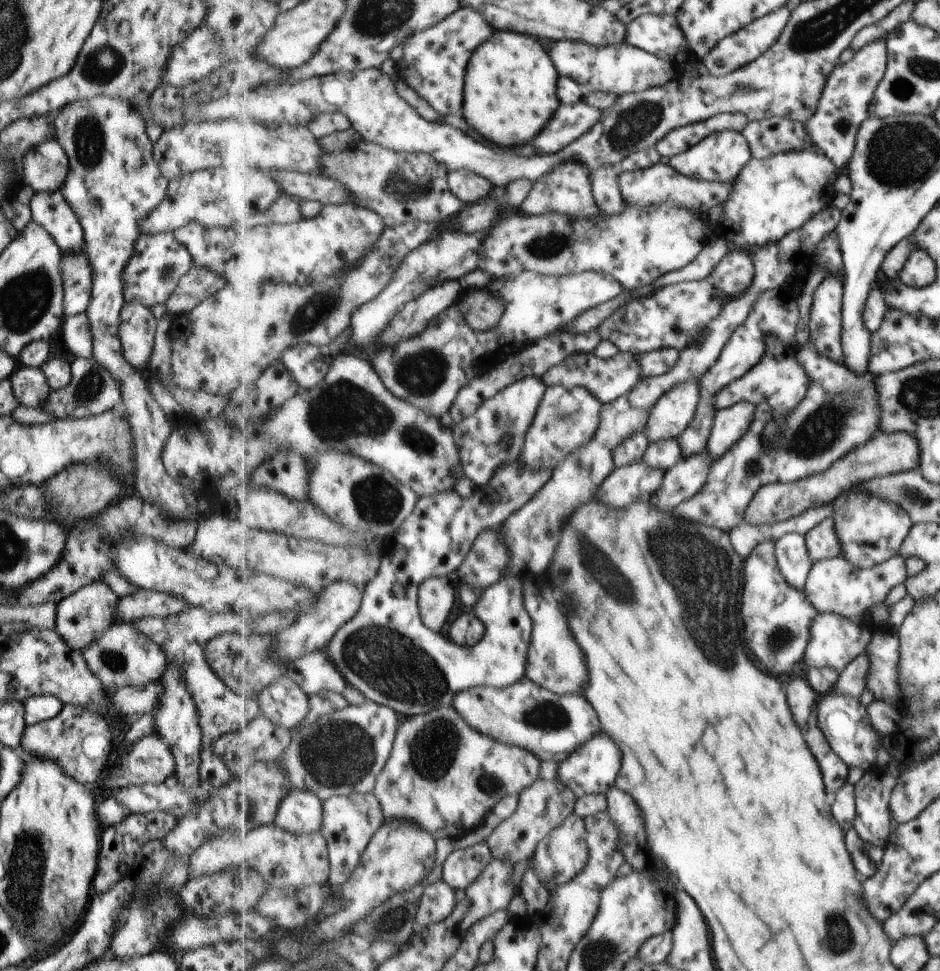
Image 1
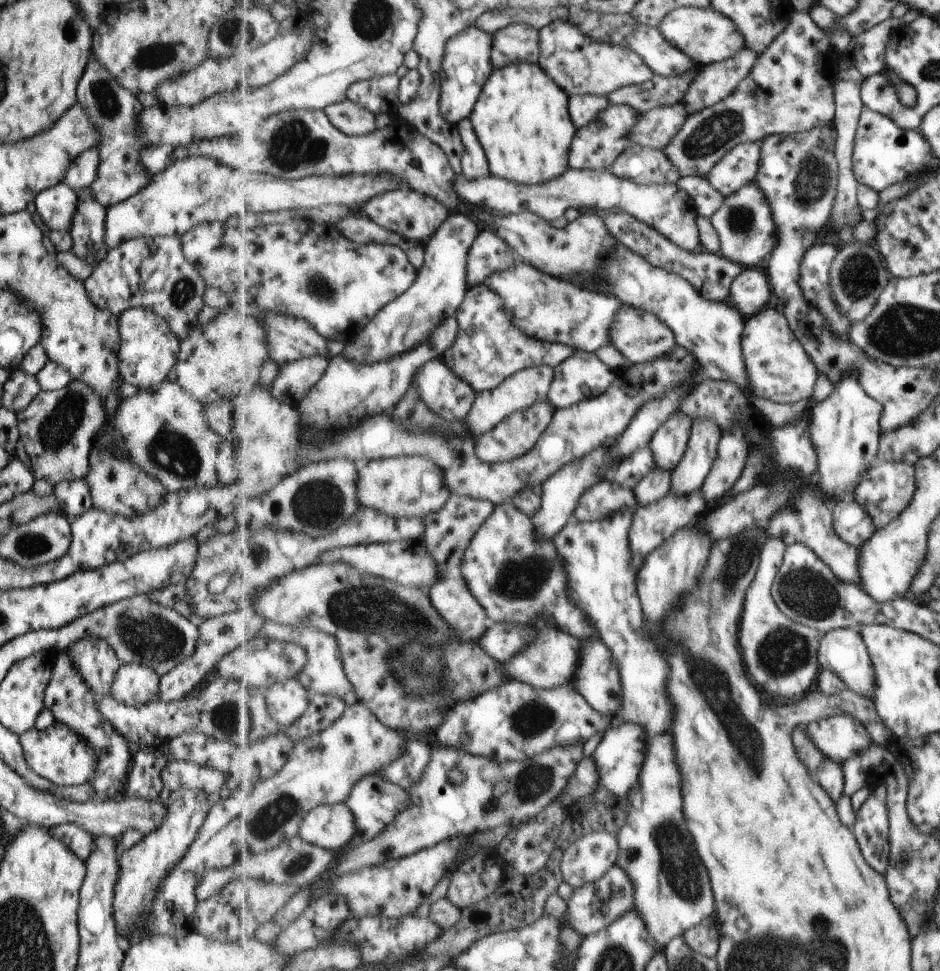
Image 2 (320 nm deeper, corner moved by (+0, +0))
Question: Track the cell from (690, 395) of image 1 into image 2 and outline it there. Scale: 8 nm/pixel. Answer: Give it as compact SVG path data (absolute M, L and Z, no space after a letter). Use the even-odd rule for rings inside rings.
M679 411L657 430L649 447L657 467L671 474L679 467L687 453L693 427L692 419Z

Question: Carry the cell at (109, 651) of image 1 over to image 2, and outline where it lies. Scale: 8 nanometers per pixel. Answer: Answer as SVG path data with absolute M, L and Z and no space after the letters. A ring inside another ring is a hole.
M141 664L120 665L115 672L110 695L125 705L158 701L158 680L153 668Z

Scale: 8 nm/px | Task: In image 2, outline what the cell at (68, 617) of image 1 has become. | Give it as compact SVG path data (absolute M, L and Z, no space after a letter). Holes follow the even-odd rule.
M94 637L76 640L67 654L91 693L97 697L110 695L110 687L120 663L105 642Z

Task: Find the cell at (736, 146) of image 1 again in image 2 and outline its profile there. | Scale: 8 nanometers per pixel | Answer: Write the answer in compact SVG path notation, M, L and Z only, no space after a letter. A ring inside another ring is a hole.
M742 143L717 164L706 177L725 197L757 180L762 164L762 144Z

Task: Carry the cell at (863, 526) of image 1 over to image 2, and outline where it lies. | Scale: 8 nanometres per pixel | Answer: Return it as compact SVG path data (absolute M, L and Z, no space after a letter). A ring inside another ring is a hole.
M879 460L862 479L862 484L856 489L853 496L870 513L879 530L886 528L891 522L902 516L913 501L915 486L913 465Z

